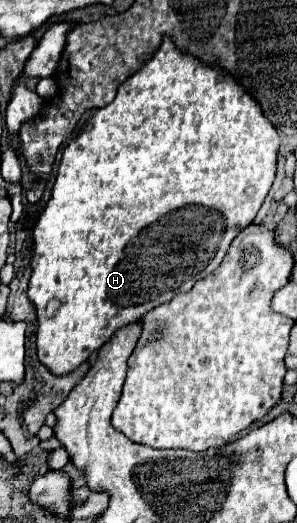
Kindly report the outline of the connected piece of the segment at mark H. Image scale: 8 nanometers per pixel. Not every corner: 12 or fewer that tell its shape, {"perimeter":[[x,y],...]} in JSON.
{"perimeter":[[159,50],[67,144],[27,296],[57,376],[215,272],[279,134]]}

